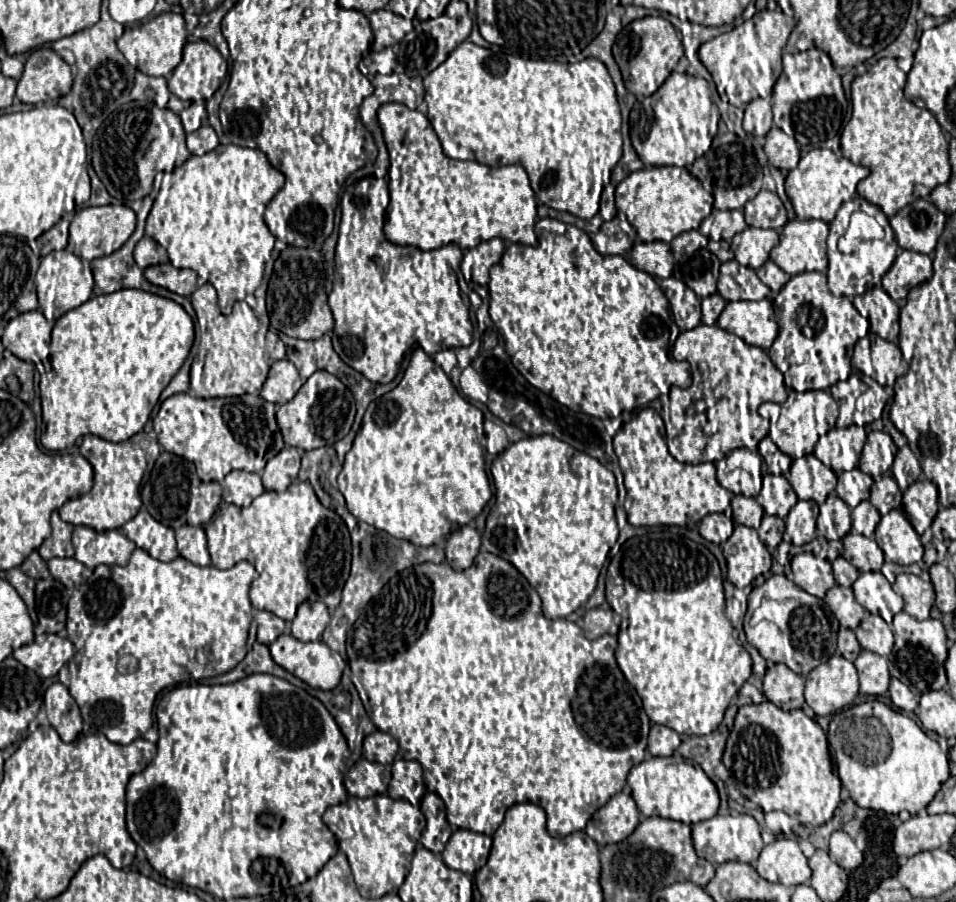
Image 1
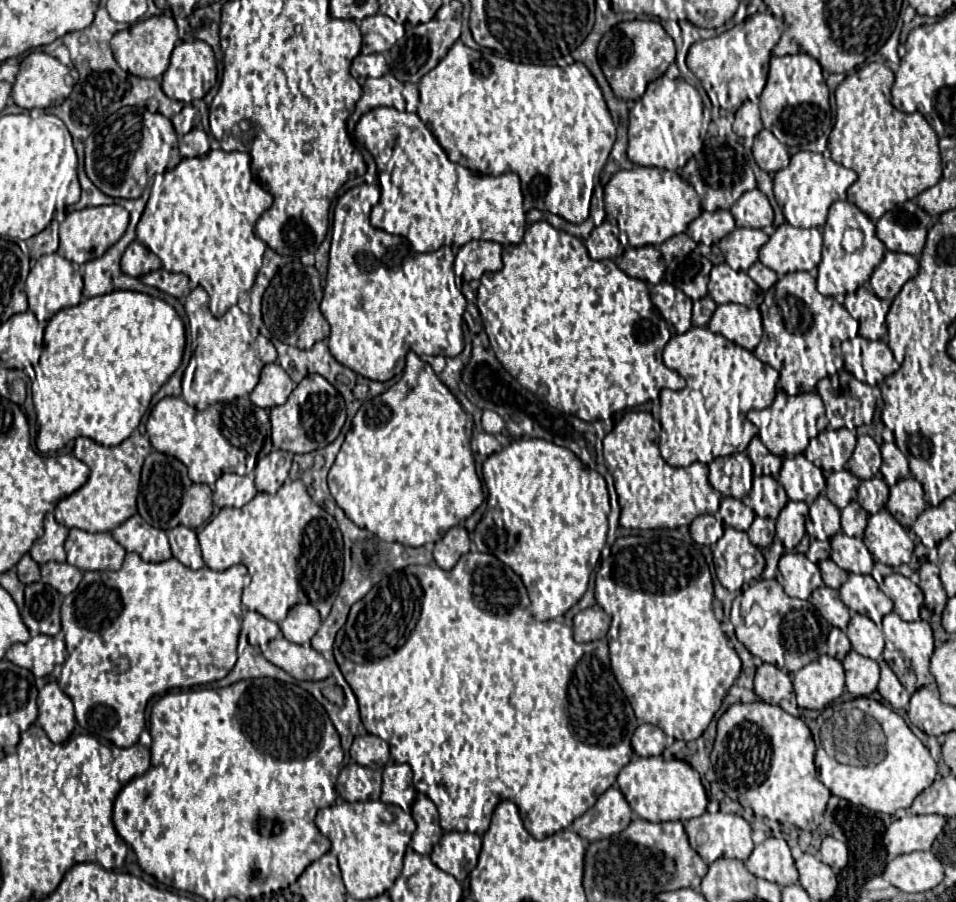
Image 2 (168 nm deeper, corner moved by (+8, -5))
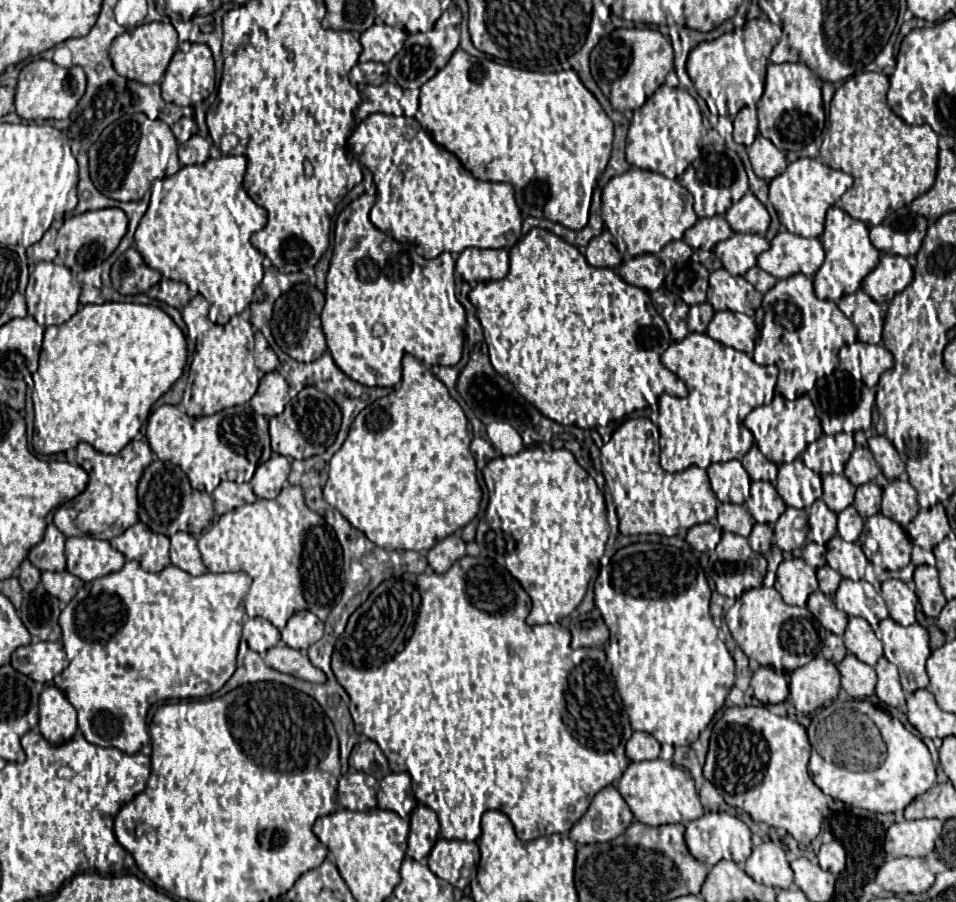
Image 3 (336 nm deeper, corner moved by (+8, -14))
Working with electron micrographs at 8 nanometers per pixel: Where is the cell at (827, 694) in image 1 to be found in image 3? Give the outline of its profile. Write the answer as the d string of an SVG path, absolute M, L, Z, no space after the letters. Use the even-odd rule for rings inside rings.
M816 656L810 664L790 674L790 698L798 712L810 714L826 702L836 700L840 690L840 672L824 656Z

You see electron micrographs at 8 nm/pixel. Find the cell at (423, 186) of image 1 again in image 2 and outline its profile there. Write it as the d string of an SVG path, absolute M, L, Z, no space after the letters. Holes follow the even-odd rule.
M376 107L374 111L362 115L356 127L356 137L372 153L378 165L380 201L372 209L372 225L376 229L406 237L418 253L430 253L442 245L462 247L474 239L496 241L500 245L518 245L522 241L526 229L526 213L518 175L482 175L452 163L416 113L400 113L394 107Z

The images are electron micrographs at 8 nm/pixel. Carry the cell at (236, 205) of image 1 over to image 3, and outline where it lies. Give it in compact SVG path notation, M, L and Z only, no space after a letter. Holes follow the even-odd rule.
M220 156L218 160L208 160L206 164L194 164L194 166L182 166L174 176L168 176L168 178L155 180L151 187L151 196L148 209L144 218L140 220L138 224L138 230L134 234L134 242L136 242L136 250L142 254L142 258L146 260L146 264L154 270L158 270L164 278L170 278L174 282L184 282L188 284L188 289L191 297L200 294L210 302L214 304L214 310L209 310L208 317L211 322L225 325L234 314L240 314L250 302L252 302L252 294L256 290L256 286L262 282L264 275L263 260L264 256L250 244L250 236L260 230L264 224L266 224L266 210L260 208L248 194L246 190L242 188L242 178L244 178L244 172L246 172L246 156Z

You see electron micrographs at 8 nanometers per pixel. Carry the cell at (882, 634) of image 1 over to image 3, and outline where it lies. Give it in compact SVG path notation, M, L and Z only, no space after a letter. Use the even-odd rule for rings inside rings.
M850 618L842 638L848 652L870 666L874 666L882 656L882 642L876 638L872 626L862 618Z

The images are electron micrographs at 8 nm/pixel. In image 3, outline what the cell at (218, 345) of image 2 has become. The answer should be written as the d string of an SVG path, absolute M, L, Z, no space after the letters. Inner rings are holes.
M202 295L194 296L188 302L188 306L182 309L182 318L187 326L188 337L196 344L190 365L189 386L181 402L185 413L199 418L216 414L224 408L246 404L256 394L260 378L268 373L258 370L256 366L256 344L260 344L257 336L263 334L240 315L233 316L226 326L211 322L208 318L208 302Z

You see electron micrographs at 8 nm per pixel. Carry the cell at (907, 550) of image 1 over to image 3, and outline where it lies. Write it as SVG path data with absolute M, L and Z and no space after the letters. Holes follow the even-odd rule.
M876 514L866 520L864 538L862 548L870 563L888 571L902 570L910 564L912 542L898 522Z

